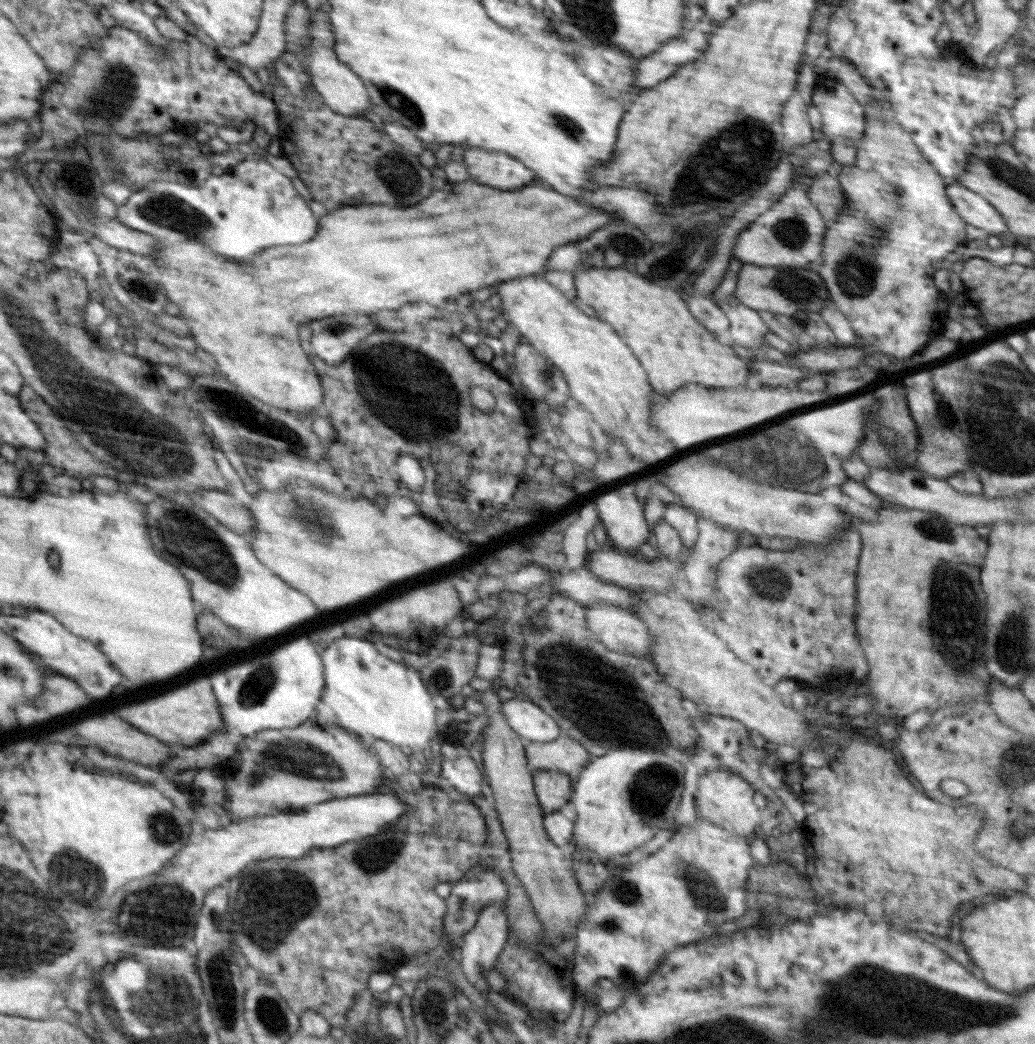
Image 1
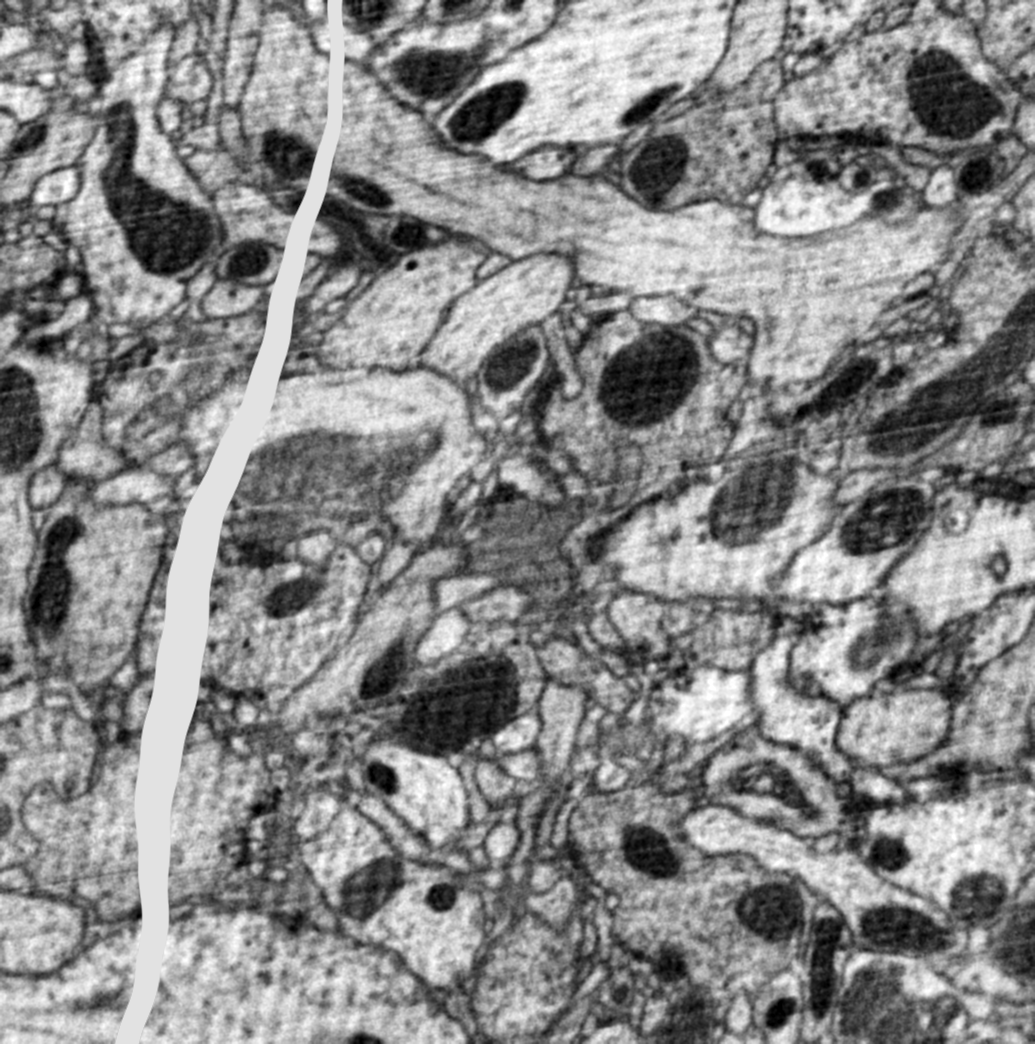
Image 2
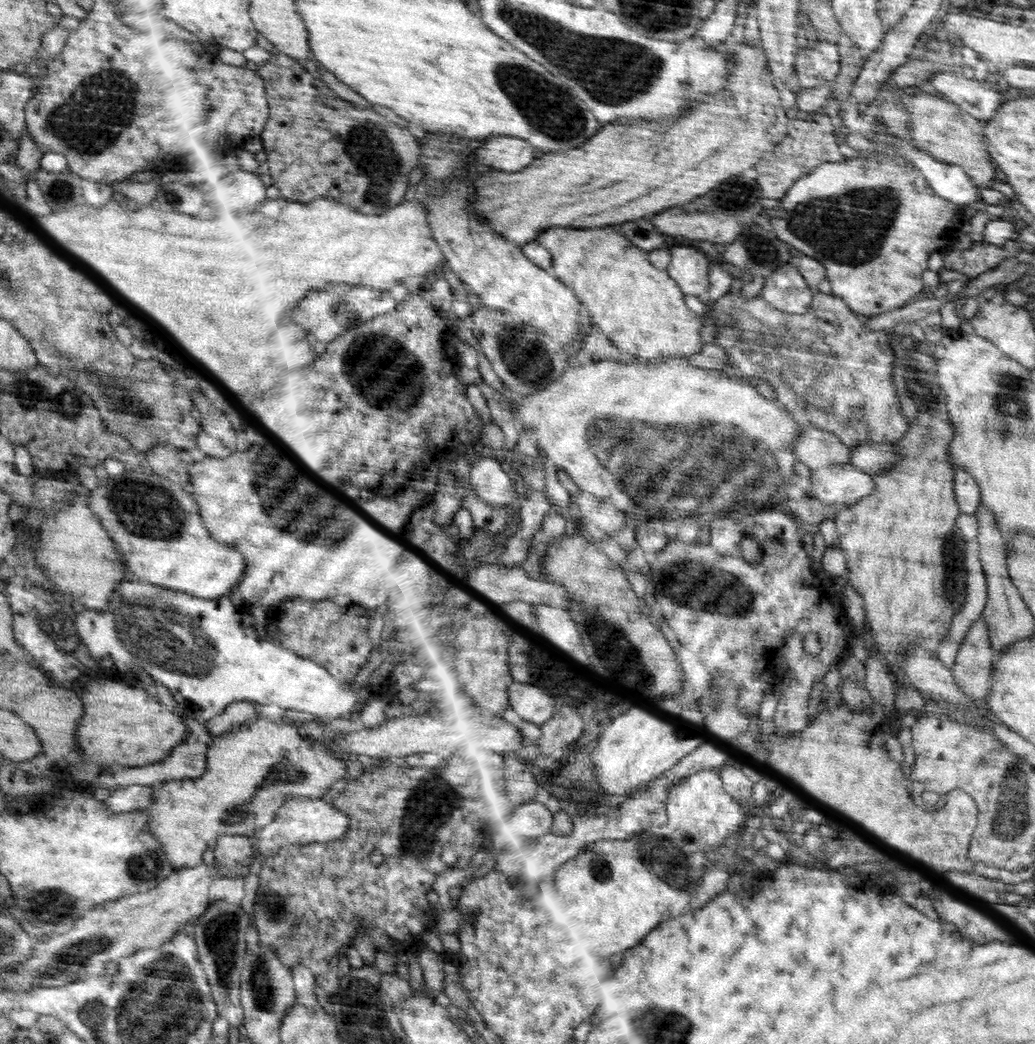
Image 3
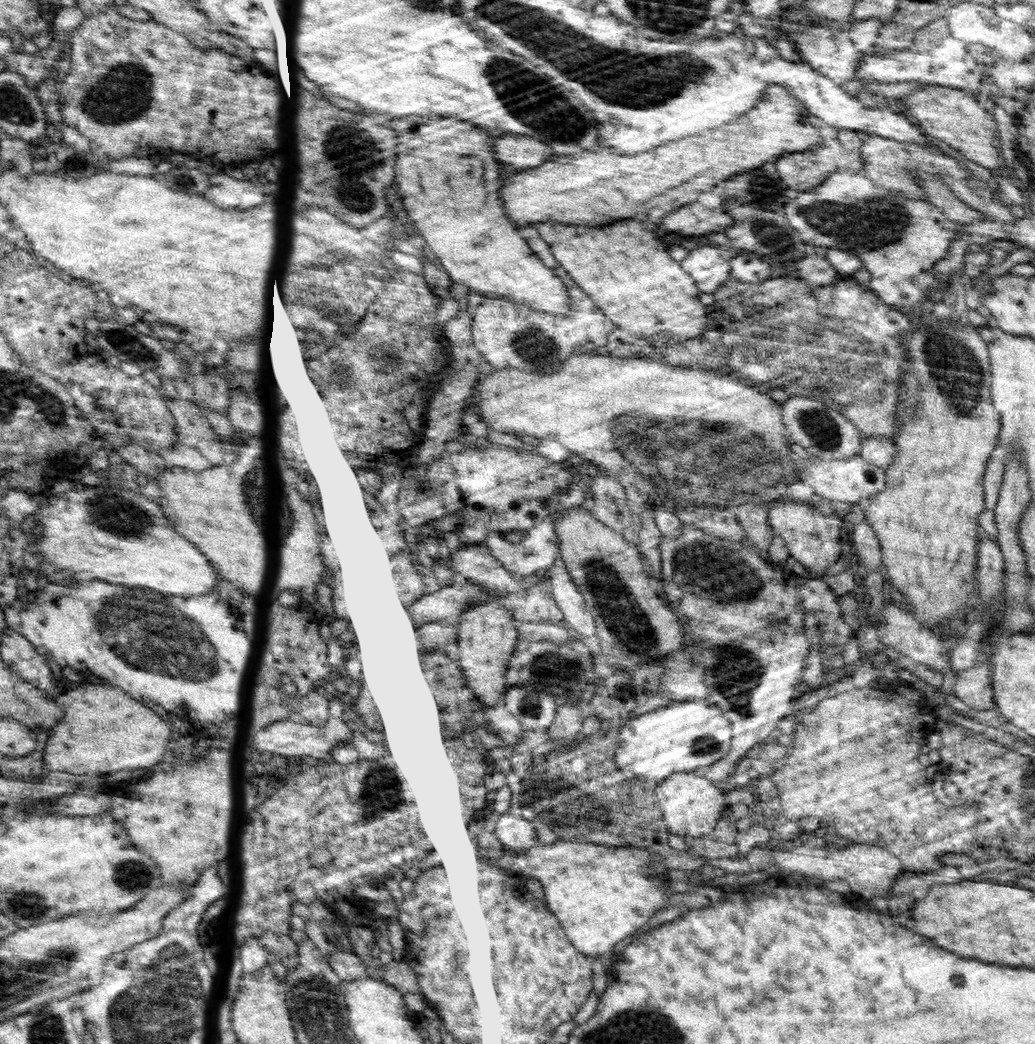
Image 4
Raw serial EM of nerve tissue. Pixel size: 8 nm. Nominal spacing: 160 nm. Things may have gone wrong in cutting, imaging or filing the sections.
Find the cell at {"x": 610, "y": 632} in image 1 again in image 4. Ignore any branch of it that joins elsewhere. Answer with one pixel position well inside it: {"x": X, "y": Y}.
{"x": 567, "y": 596}

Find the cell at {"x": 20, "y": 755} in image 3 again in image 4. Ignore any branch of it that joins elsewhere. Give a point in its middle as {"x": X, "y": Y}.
{"x": 13, "y": 738}

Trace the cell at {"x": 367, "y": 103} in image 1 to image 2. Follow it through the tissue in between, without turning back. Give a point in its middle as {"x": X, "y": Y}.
{"x": 756, "y": 23}

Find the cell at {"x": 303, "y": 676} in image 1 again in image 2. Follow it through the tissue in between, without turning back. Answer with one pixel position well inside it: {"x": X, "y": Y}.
{"x": 809, "y": 724}

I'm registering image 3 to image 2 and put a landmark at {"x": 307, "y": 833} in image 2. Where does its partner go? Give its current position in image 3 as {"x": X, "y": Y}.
{"x": 749, "y": 807}

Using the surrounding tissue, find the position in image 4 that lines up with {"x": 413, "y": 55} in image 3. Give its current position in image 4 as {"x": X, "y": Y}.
{"x": 402, "y": 58}

